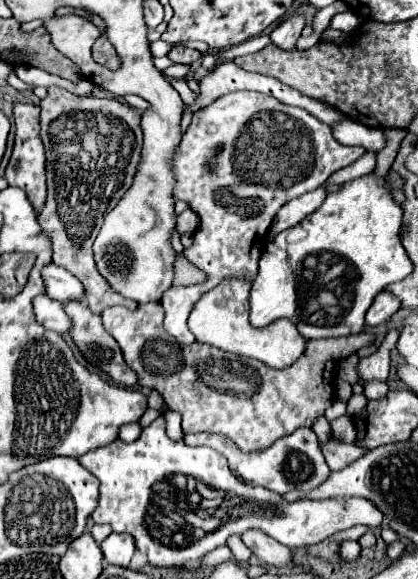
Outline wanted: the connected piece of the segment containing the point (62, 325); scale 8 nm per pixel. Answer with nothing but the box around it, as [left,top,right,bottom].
[33,295,71,333]

